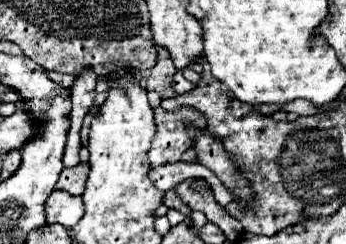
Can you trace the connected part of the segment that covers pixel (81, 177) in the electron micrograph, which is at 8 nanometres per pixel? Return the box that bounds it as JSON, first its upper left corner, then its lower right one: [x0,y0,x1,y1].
[56,163,88,195]

